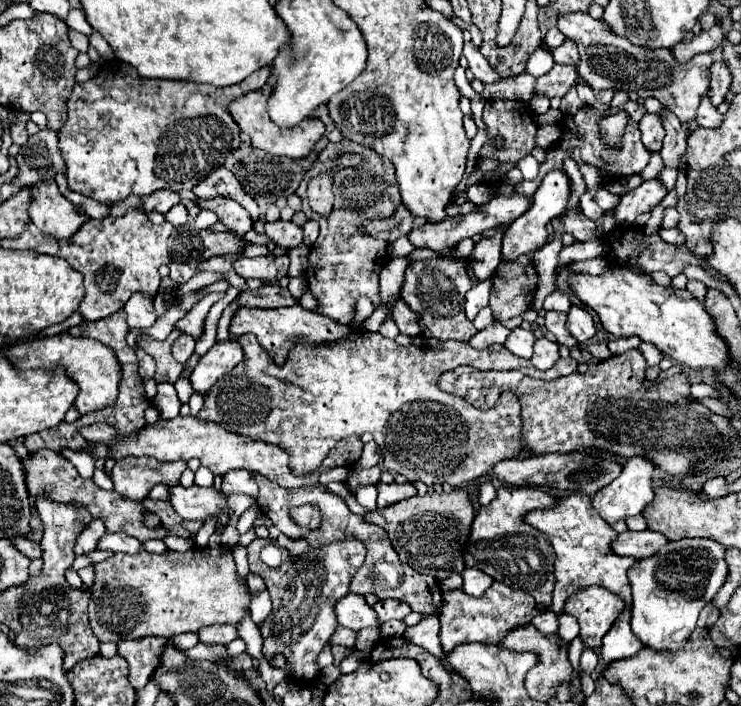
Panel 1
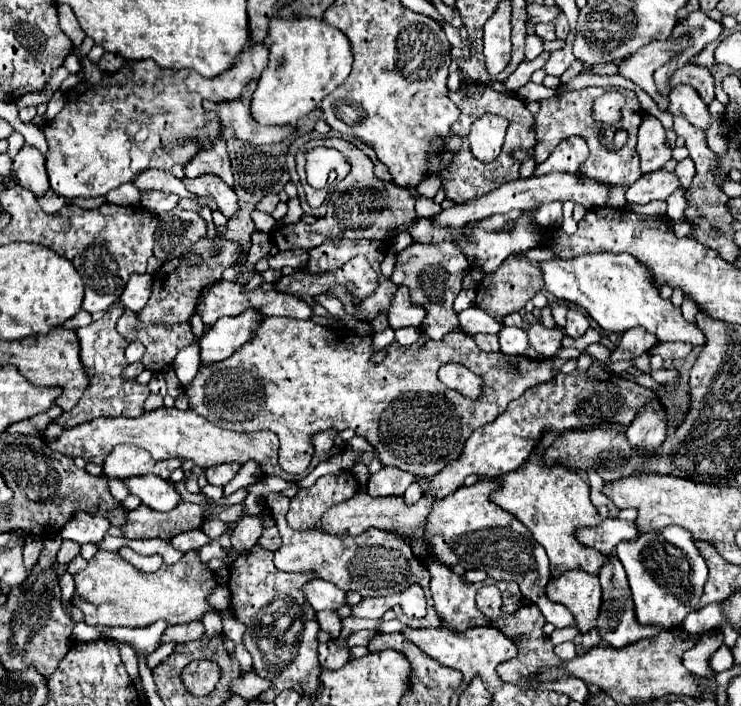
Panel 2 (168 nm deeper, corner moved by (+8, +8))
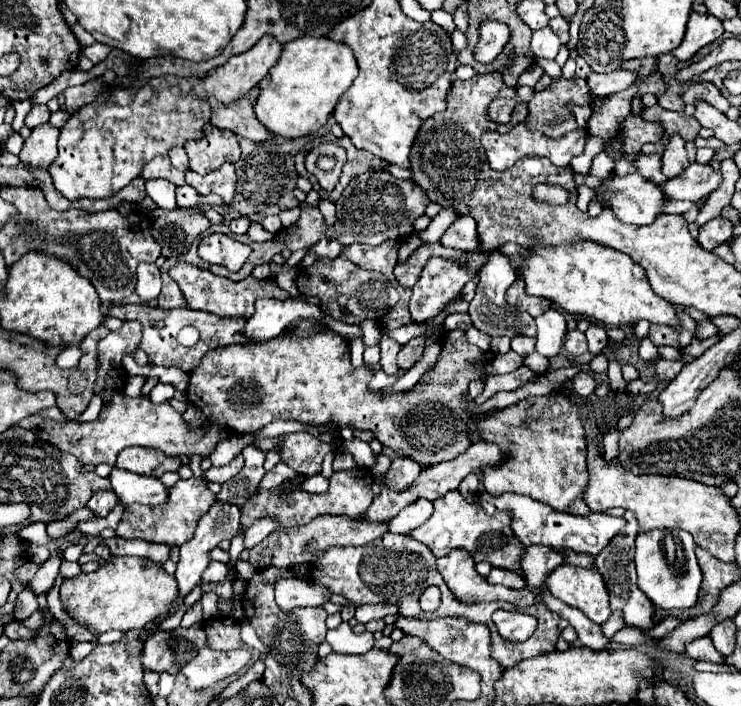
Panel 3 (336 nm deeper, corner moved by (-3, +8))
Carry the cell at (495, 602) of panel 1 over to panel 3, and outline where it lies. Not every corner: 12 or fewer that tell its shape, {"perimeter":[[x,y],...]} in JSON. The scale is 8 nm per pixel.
{"perimeter":[[462,548],[438,558],[438,572],[460,602],[494,598],[518,608],[536,602],[528,588],[488,584]]}

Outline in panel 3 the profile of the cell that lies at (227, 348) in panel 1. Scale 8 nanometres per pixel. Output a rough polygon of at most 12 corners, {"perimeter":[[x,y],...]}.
{"perimeter":[[260,298],[244,334],[268,342],[324,312],[304,298]]}

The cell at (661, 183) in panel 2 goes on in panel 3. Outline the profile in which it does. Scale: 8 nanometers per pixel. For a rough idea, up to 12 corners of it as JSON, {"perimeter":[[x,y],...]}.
{"perimeter":[[692,162],[662,184],[670,200],[698,202],[722,182],[710,164]]}

